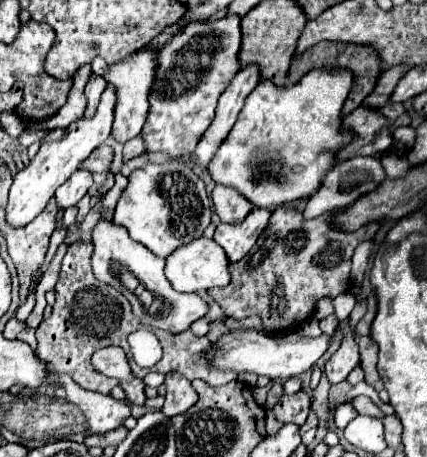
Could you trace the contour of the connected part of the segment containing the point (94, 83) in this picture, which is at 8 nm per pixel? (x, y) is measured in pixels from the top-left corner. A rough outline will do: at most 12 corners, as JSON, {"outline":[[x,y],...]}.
{"outline":[[93,73],[84,90],[84,117],[94,116],[105,80]]}

